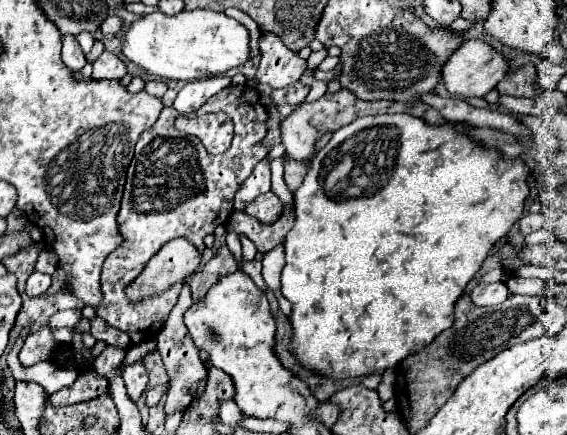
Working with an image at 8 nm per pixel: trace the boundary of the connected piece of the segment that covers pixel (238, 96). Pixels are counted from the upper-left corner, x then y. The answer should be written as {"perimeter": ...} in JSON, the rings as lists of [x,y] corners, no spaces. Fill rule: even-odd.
{"perimeter":[[[228,86],[216,96],[212,96],[197,115],[224,112],[234,122],[234,140],[224,154],[212,156],[206,152],[204,144],[186,136],[174,128],[178,112],[164,108],[158,120],[140,134],[136,142],[134,158],[128,166],[128,178],[124,188],[124,200],[118,214],[120,232],[124,244],[108,256],[102,268],[102,292],[104,302],[98,306],[98,316],[110,326],[120,328],[130,336],[132,342],[142,342],[156,332],[160,332],[170,310],[174,308],[183,284],[177,282],[160,296],[152,296],[140,304],[132,304],[124,296],[124,286],[134,280],[146,266],[146,262],[168,242],[184,236],[197,247],[202,255],[206,246],[204,238],[216,230],[216,222],[226,224],[234,210],[234,196],[242,182],[252,174],[252,168],[266,156],[268,148],[260,144],[266,134],[266,106],[260,102],[258,92],[248,86]],[[216,186],[216,188],[214,188]]]}

